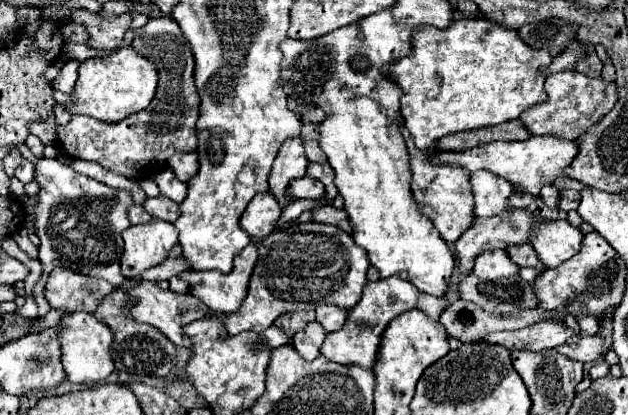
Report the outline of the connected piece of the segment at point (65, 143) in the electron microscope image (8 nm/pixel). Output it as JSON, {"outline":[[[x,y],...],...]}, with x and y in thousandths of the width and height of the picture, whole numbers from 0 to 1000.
{"outline":[[[237,46],[228,65],[215,70],[209,113],[225,137],[234,137],[253,171],[250,229],[234,267],[209,277],[199,296],[180,296],[180,306],[154,296],[154,287],[139,277],[116,277],[107,306],[89,301],[89,342],[116,383],[151,388],[180,417],[225,436],[260,412],[279,364],[314,359],[311,292],[317,282],[317,229],[307,195],[307,128],[279,46]]]}

